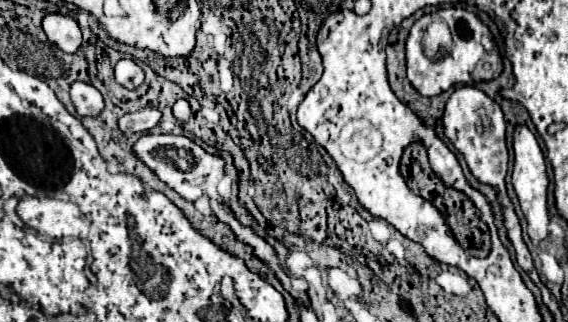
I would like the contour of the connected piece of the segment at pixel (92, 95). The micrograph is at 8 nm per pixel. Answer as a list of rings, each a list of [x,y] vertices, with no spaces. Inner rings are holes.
[[[85,82],[71,84],[71,102],[79,116],[99,116],[103,112],[103,98],[97,88]]]

